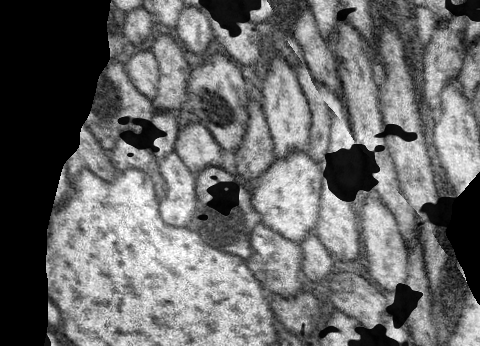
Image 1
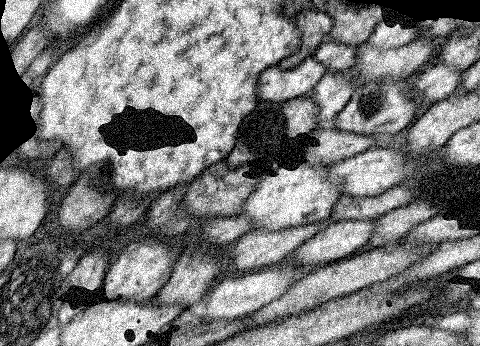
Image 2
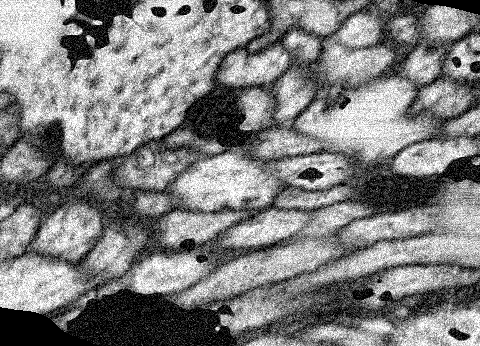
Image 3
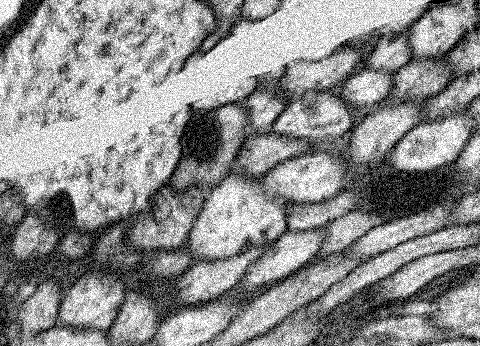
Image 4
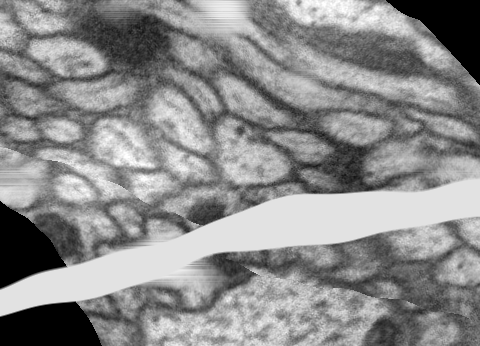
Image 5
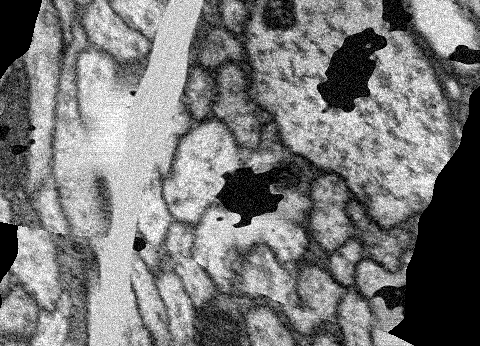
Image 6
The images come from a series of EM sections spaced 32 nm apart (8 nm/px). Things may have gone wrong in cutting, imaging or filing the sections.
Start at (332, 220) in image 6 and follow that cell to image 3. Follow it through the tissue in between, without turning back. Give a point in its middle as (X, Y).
(238, 70)

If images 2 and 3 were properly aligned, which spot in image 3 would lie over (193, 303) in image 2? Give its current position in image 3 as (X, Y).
(122, 273)

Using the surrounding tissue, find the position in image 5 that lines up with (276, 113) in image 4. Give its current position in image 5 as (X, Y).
(137, 174)

